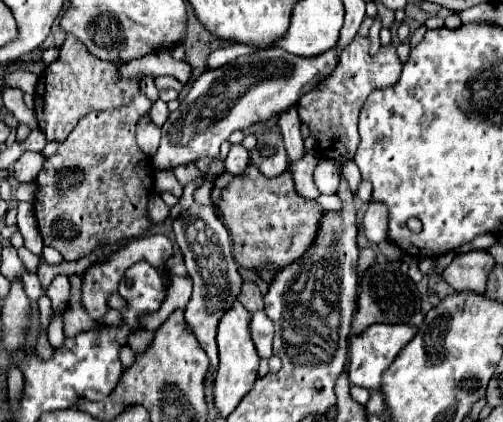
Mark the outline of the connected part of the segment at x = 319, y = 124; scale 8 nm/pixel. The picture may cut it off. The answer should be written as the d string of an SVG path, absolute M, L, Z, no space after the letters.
M356 35L352 43L342 51L336 71L326 81L322 81L320 87L312 89L298 101L300 119L310 127L310 133L316 137L322 155L338 161L340 165L344 165L346 159L354 157L358 149L358 143L360 143L358 115L364 101L374 89L396 83L402 69L402 63L398 61L394 45L380 47L376 55L370 55L368 49L370 49L368 39Z

